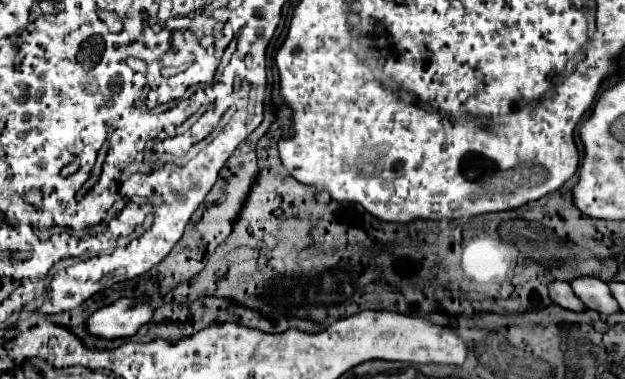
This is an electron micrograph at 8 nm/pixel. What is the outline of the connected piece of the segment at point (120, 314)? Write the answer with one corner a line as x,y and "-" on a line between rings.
147,297
119,299
113,305
95,311
87,319
87,331
99,339
109,339
109,341
131,337
139,331
141,325
149,323
151,315
153,309

